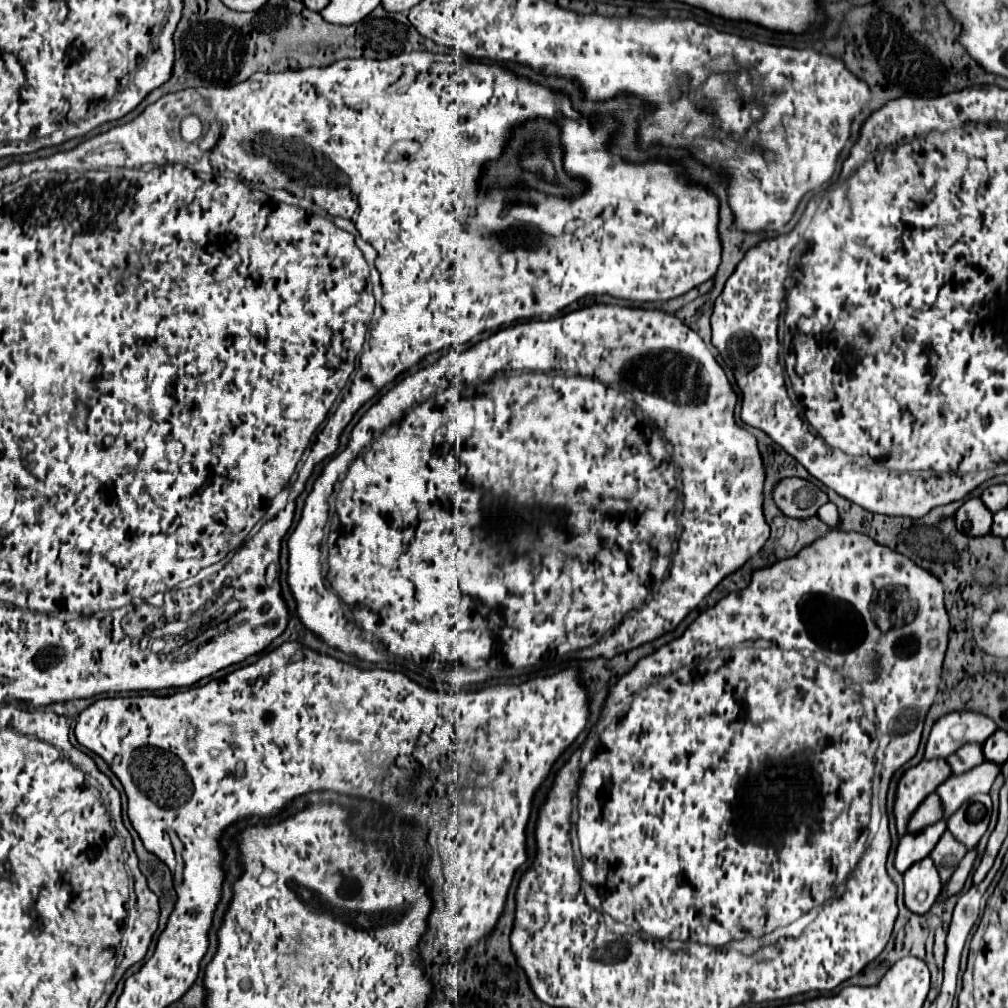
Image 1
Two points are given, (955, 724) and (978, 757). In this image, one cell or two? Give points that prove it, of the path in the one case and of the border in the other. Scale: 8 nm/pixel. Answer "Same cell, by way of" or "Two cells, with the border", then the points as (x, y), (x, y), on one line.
Two cells, with the border (946, 759), (948, 756), (951, 756), (954, 752), (957, 752), (964, 744), (974, 743), (982, 745)

